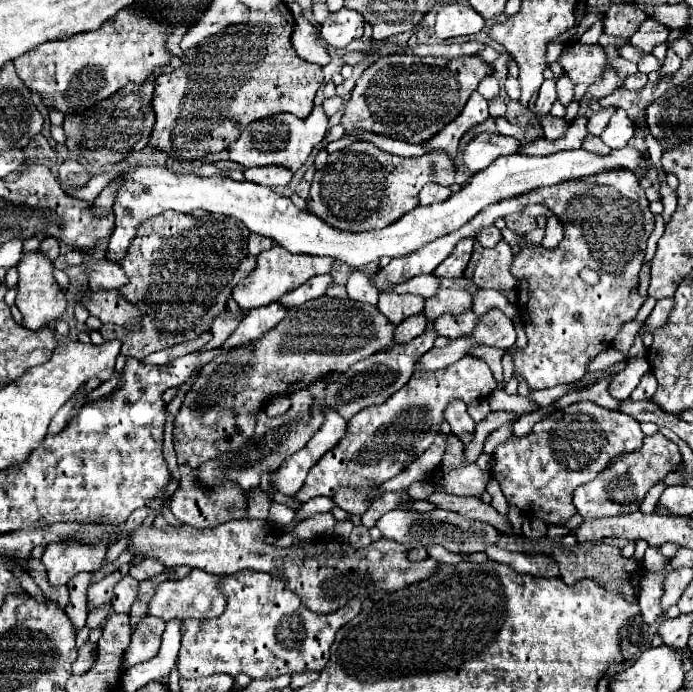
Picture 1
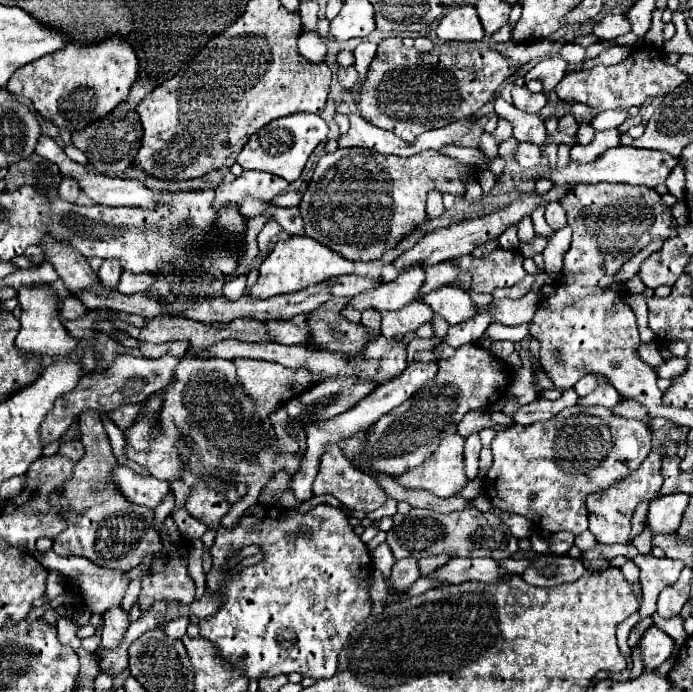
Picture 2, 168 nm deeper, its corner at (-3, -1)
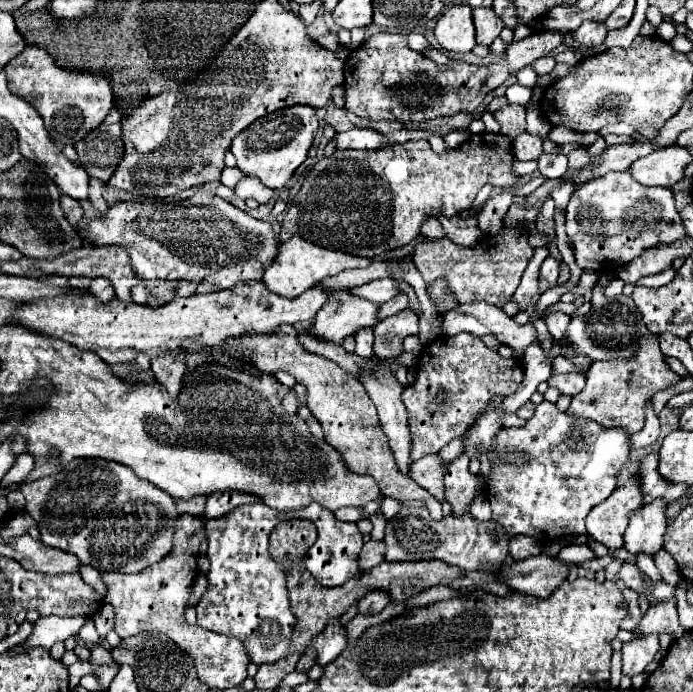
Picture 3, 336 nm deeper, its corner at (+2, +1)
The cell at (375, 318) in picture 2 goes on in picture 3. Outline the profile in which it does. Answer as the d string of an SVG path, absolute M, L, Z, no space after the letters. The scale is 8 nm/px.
M362 328L356 332L356 350L360 358L372 356L372 328Z

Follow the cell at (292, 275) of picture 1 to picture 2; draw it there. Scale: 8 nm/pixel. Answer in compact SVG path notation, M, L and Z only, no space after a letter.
M299 236L299 238L287 238L283 242L277 242L273 252L267 256L267 260L259 268L259 280L249 290L249 296L253 298L271 298L275 294L289 294L297 292L309 286L315 286L323 280L341 276L341 274L353 274L355 266L351 260L339 256L337 252L329 250L327 246L315 242L313 238Z

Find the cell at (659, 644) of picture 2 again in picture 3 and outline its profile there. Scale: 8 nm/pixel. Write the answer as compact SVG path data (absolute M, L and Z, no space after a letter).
M656 634L634 636L630 642L622 646L622 672L626 676L634 676L644 672L644 668L654 660L660 650L660 642Z

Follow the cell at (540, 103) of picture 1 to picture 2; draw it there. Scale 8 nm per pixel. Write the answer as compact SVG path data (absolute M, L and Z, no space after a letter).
M503 98L495 100L495 112L499 118L505 118L513 124L513 136L519 142L531 142L543 146L547 140L545 124L537 114L523 114L513 104L507 104Z

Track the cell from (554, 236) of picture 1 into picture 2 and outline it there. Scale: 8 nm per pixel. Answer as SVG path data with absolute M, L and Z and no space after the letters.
M563 226L561 230L557 230L551 236L551 242L547 242L547 248L543 250L543 258L545 258L545 272L551 278L559 278L561 270L563 270L563 256L569 250L571 244L571 228Z

